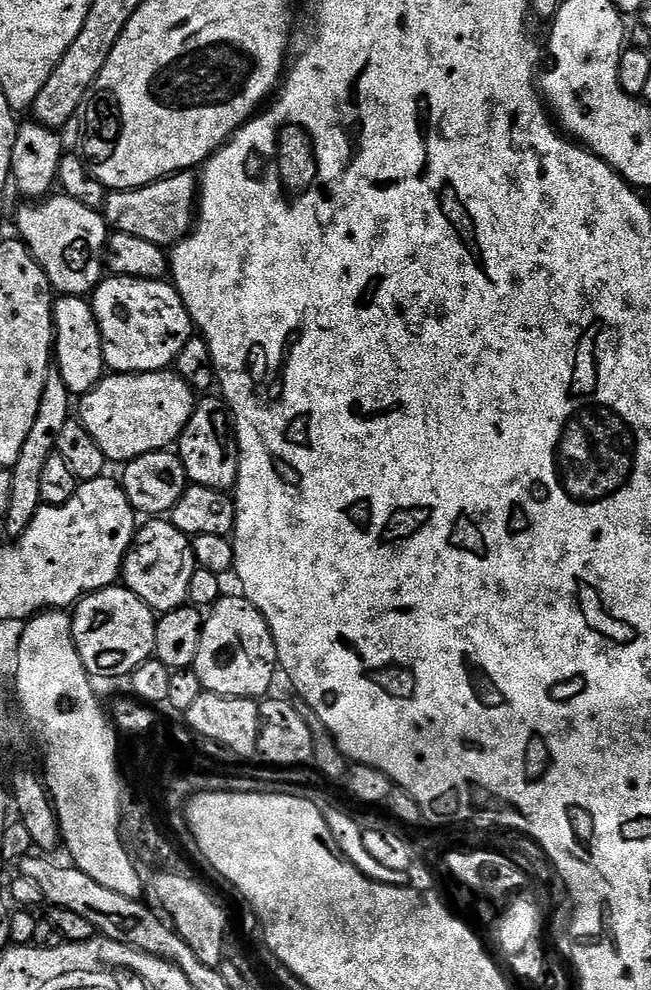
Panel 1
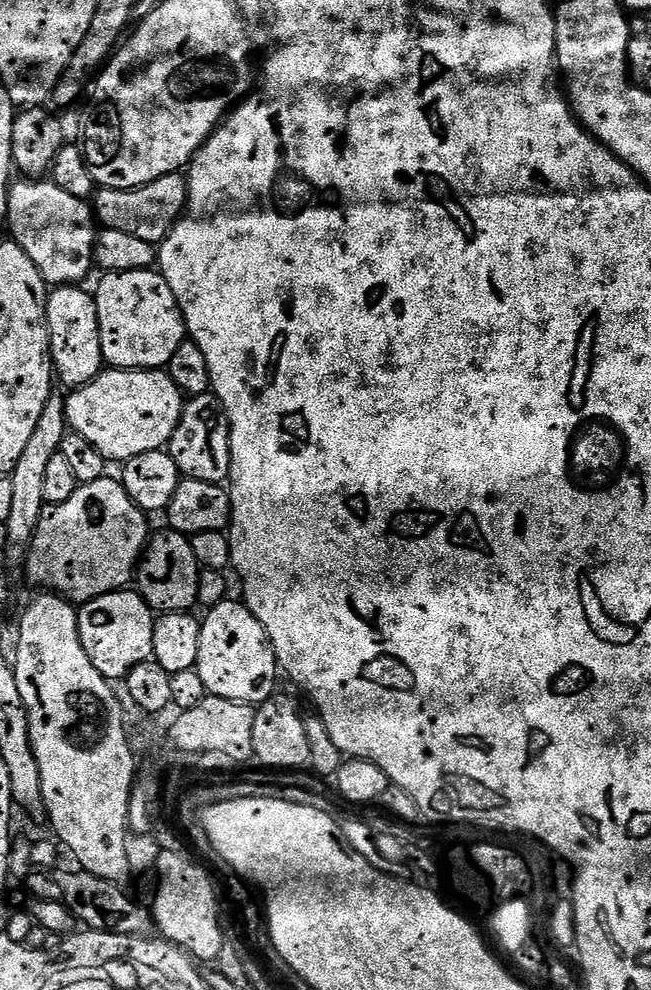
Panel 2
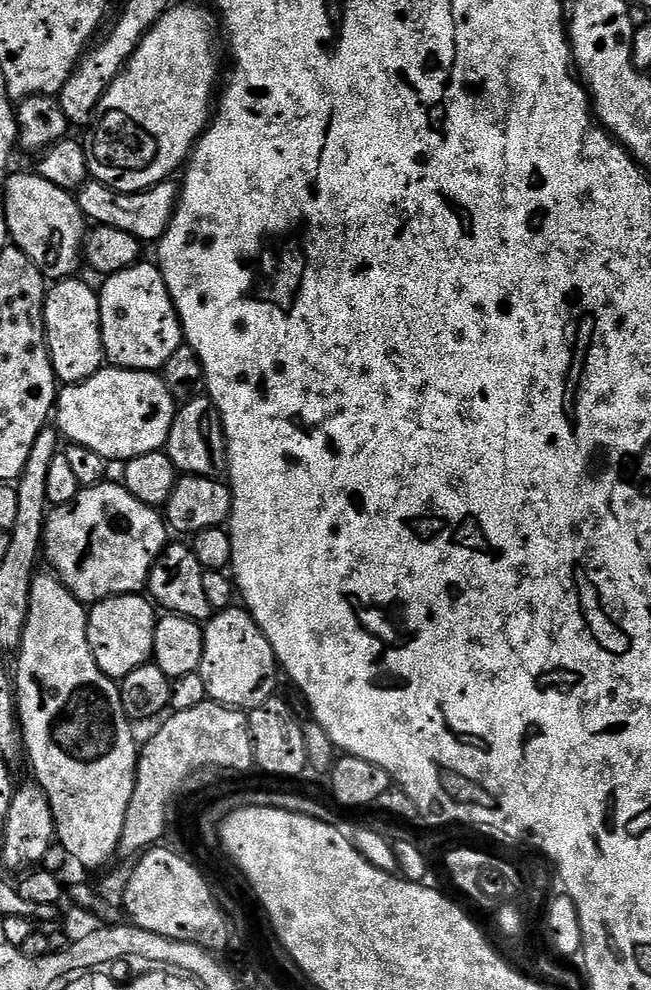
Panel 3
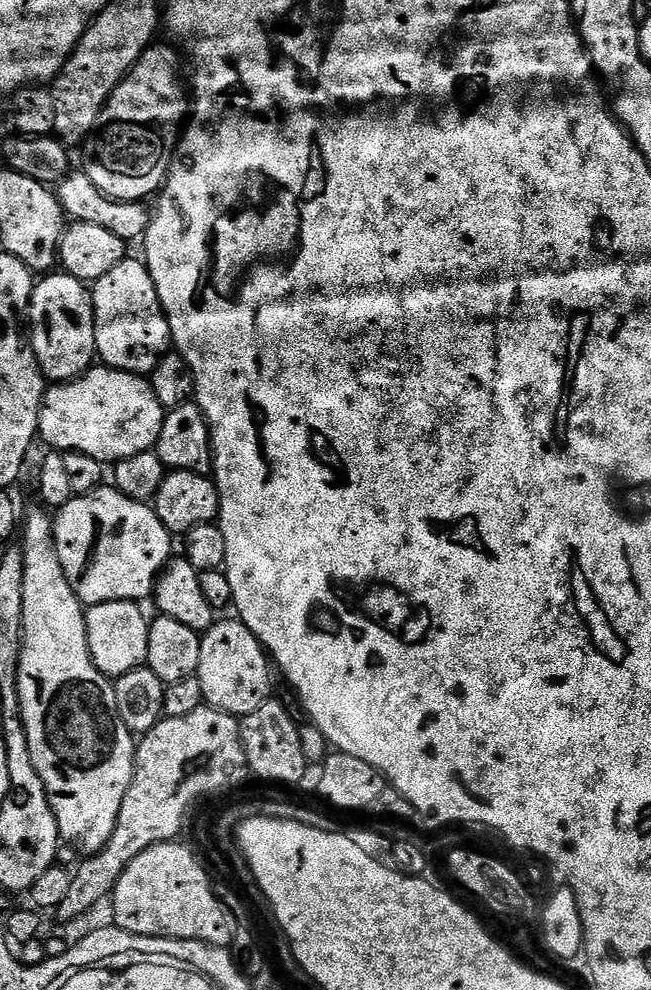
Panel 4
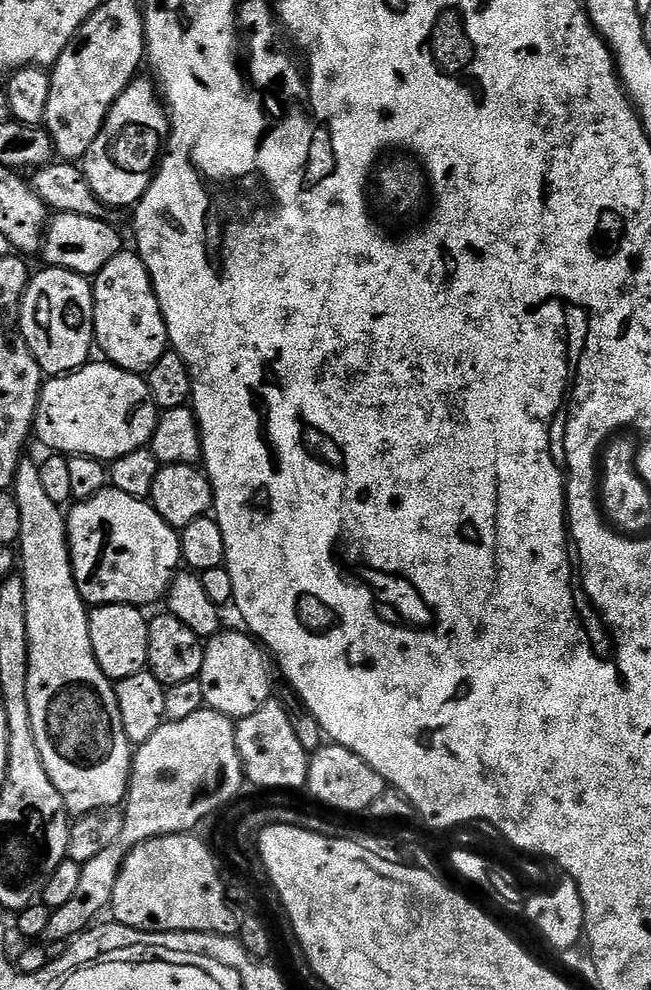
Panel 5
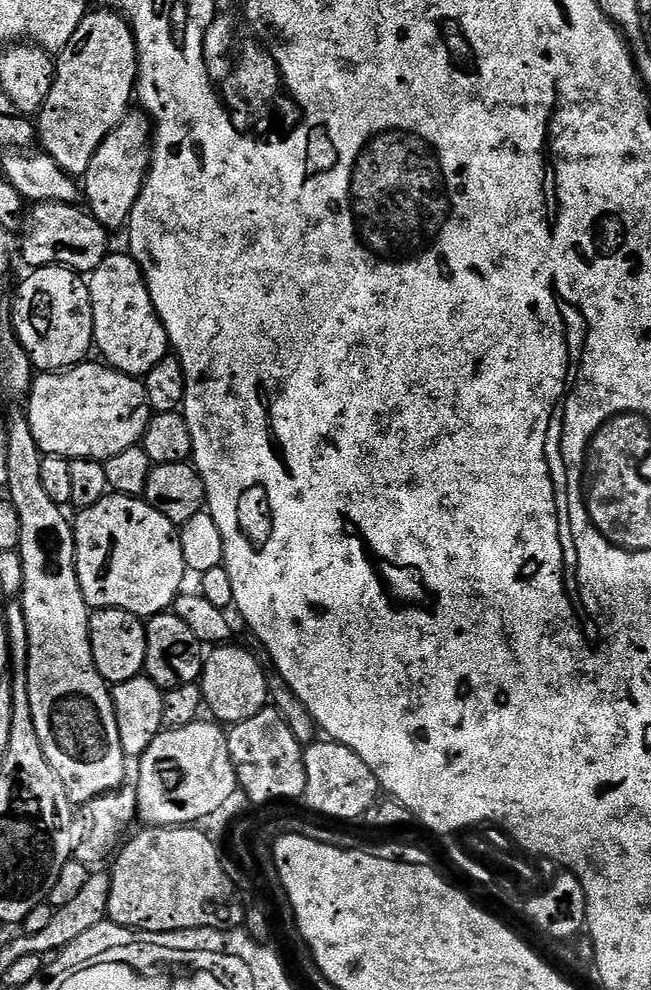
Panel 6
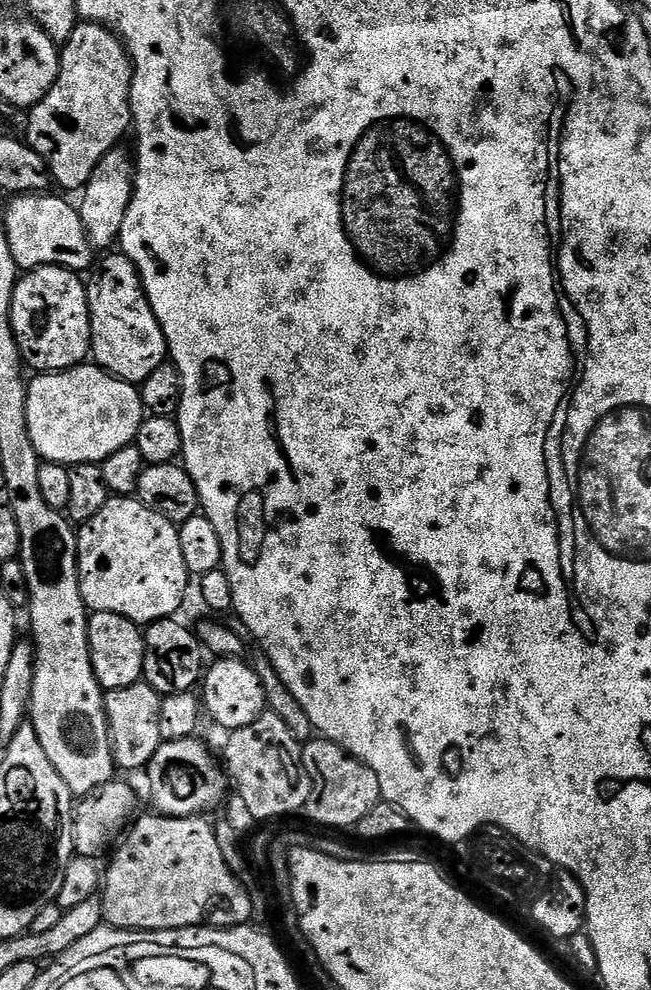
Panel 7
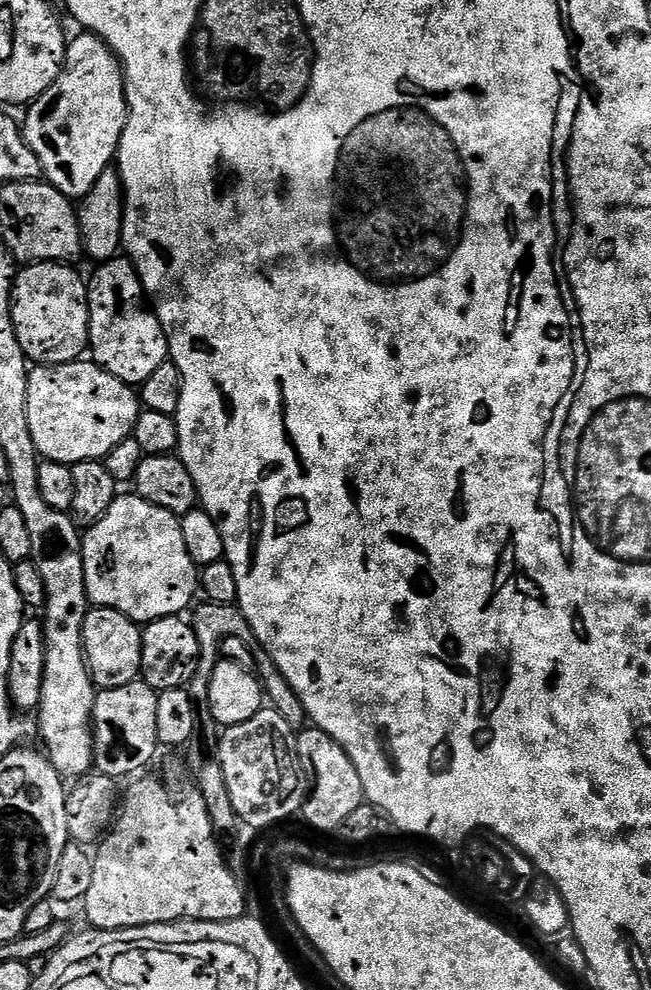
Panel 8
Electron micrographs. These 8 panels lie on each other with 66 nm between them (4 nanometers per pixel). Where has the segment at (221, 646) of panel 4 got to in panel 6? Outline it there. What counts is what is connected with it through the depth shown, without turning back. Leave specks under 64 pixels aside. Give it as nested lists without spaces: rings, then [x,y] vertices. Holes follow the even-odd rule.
[[[216,646],[204,657],[204,673],[198,681],[207,711],[212,711],[221,725],[231,726],[269,707],[268,694],[269,673],[256,661],[252,652],[233,646]]]

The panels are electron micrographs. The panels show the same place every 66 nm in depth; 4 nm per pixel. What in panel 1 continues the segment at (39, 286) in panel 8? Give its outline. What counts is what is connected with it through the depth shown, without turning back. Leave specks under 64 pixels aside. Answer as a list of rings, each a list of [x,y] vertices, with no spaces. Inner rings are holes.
[[[61,295],[54,304],[54,368],[73,397],[85,396],[106,375],[102,338],[91,303],[82,296]]]

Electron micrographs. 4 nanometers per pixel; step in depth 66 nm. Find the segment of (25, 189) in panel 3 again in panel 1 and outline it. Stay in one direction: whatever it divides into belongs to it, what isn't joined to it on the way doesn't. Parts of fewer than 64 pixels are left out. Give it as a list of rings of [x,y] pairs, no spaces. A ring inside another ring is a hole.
[[[52,194],[43,202],[24,202],[14,213],[19,239],[43,266],[57,293],[87,297],[106,276],[106,249],[110,229],[103,211],[82,206],[74,198]]]

